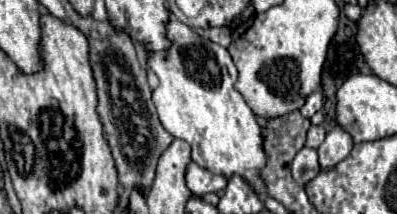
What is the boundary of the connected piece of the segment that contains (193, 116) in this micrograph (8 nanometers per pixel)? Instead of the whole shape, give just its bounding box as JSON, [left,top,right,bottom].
[147,16,267,194]

